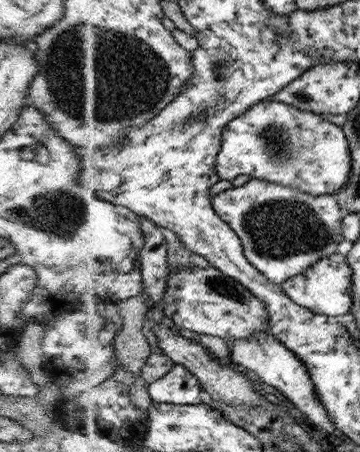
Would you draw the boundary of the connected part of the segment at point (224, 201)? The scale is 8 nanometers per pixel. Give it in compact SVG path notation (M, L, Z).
M251 178L243 186L220 193L214 201L217 213L244 241L249 261L281 285L332 256L344 240L344 213L335 195L313 195L288 185Z

